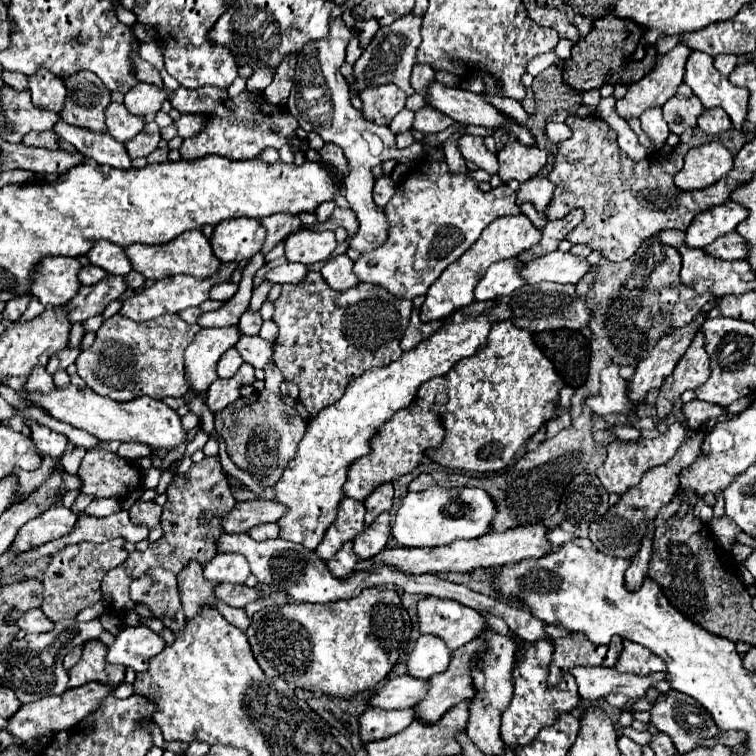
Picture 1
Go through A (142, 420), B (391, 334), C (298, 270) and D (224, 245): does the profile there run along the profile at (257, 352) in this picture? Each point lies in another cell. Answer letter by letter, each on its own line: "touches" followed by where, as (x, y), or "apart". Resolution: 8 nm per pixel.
A: apart
B: touches (273, 351)
C: apart
D: apart

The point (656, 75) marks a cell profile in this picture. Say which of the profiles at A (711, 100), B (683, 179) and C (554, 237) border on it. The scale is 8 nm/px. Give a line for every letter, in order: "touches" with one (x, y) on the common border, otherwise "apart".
A: touches (684, 66)
B: apart
C: apart

